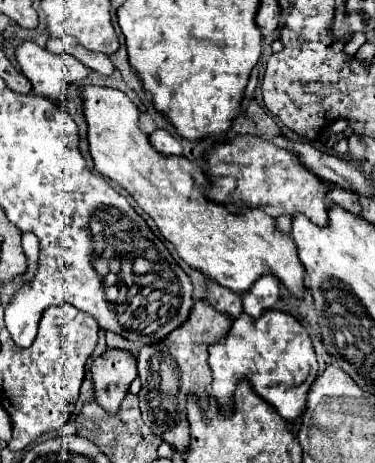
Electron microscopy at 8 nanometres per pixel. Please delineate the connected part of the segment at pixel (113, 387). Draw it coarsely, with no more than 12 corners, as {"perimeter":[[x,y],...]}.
{"perimeter":[[108,349],[92,363],[94,397],[116,415],[136,359]]}

